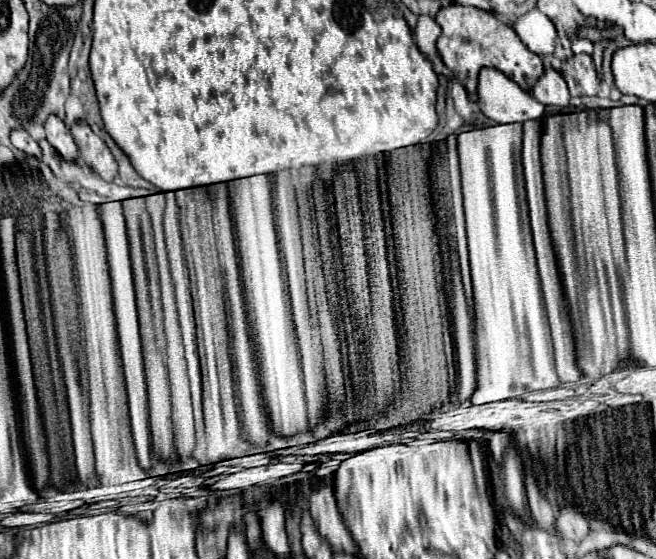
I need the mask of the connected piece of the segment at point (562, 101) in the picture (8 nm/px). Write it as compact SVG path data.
M552 67L544 69L544 75L532 87L532 97L544 105L560 105L560 107L566 107L570 101L564 77Z

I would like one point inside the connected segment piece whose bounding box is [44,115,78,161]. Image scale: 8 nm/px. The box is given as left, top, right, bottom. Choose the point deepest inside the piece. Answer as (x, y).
(58, 135)

